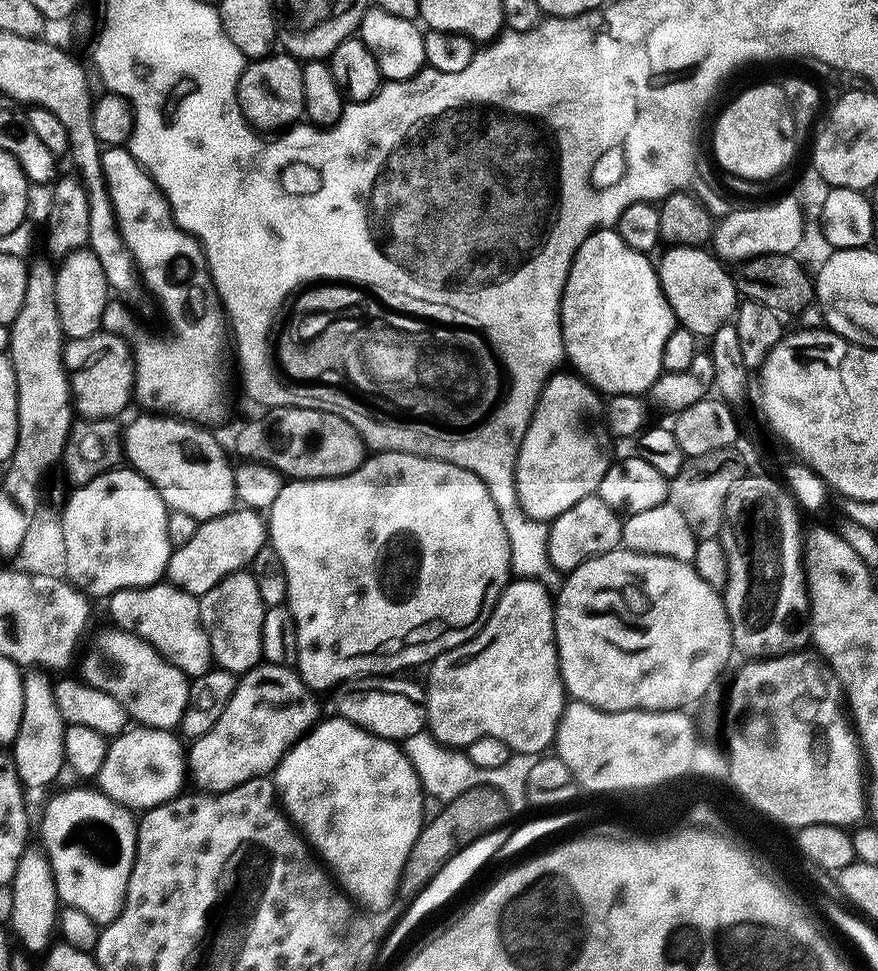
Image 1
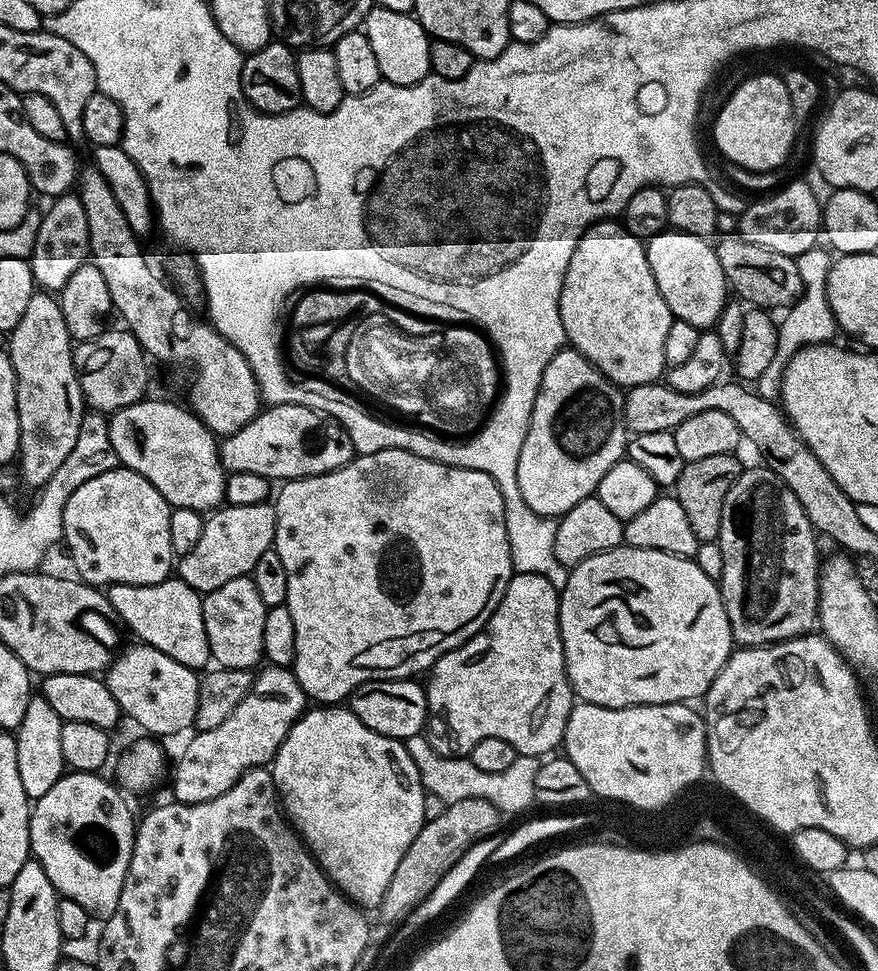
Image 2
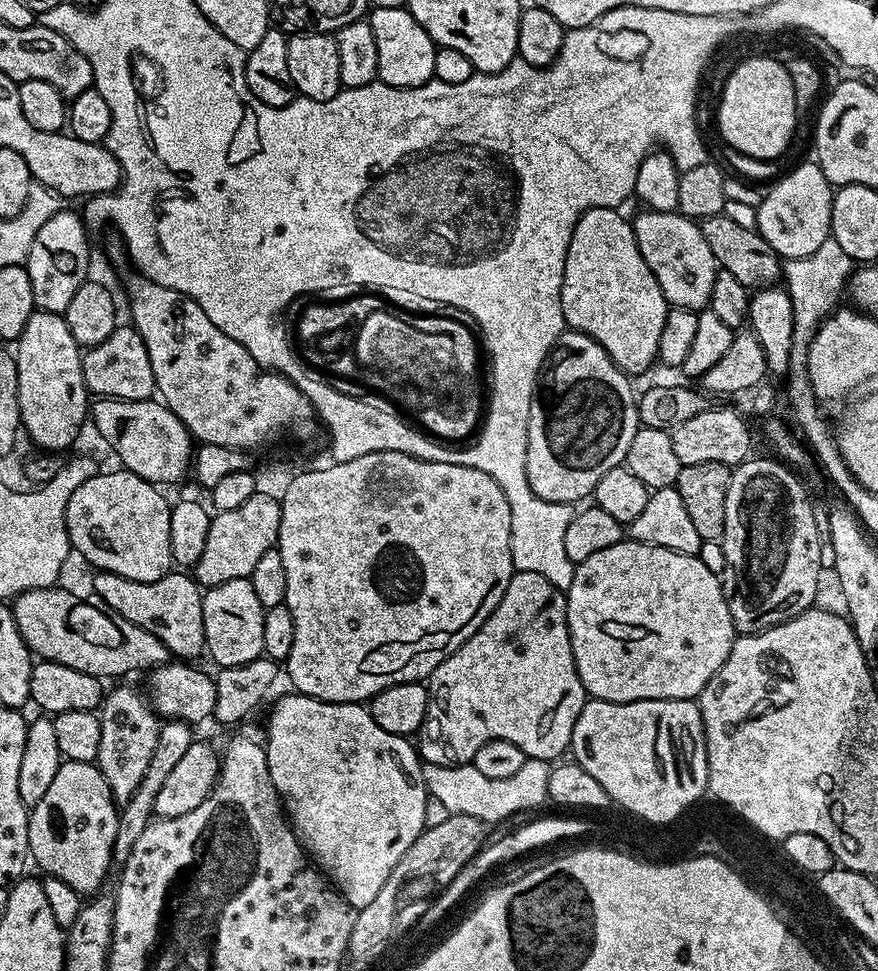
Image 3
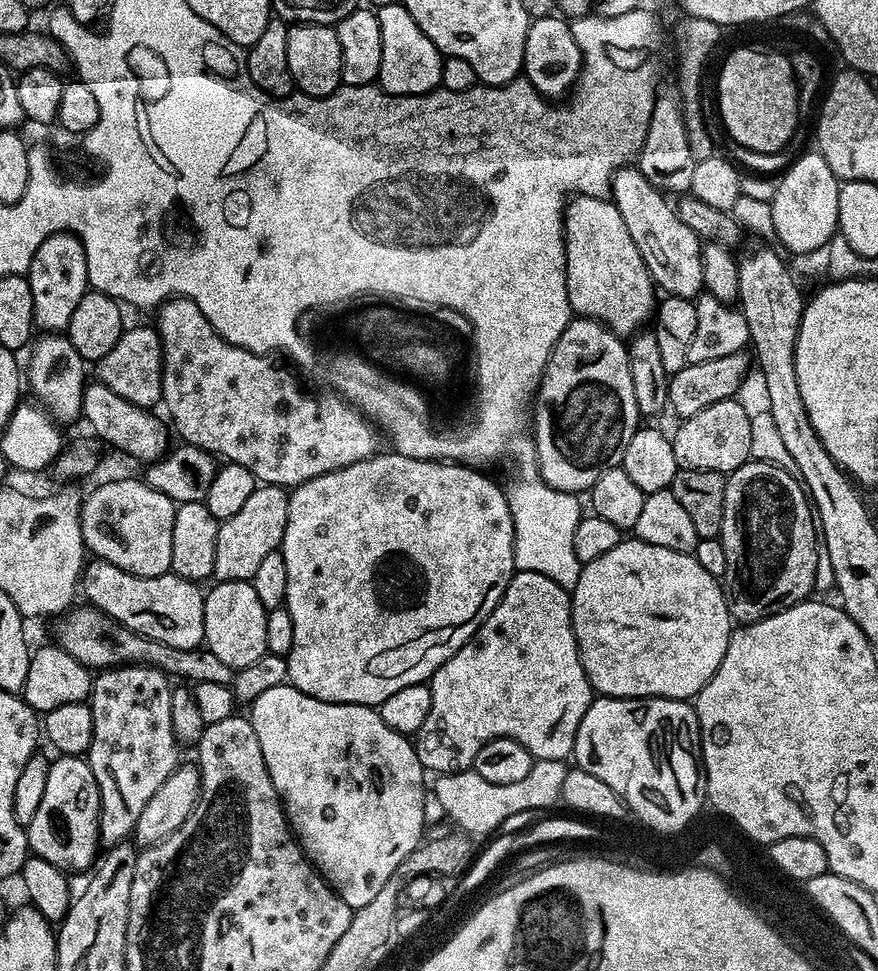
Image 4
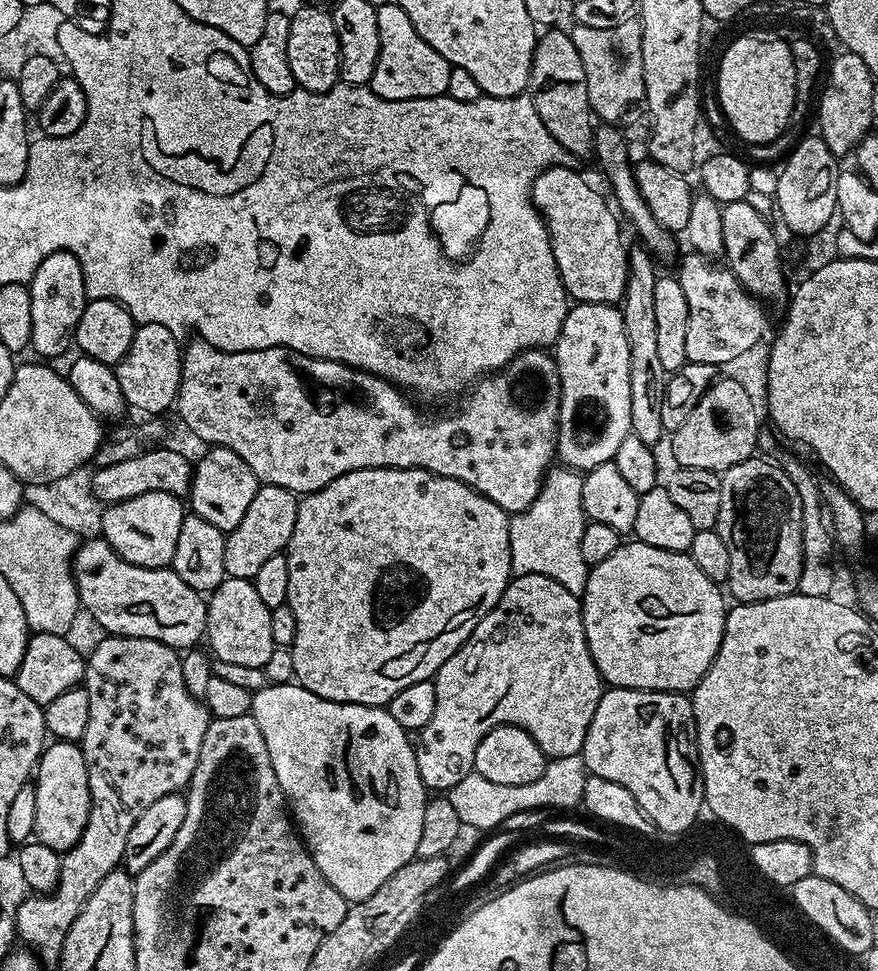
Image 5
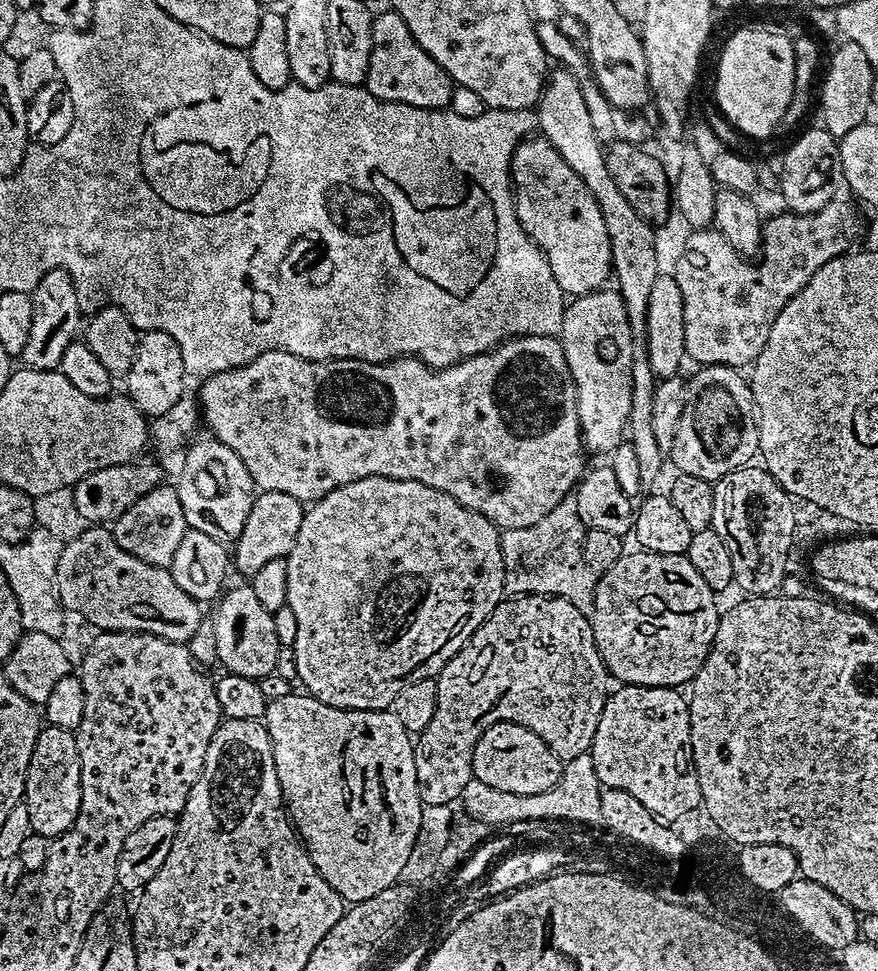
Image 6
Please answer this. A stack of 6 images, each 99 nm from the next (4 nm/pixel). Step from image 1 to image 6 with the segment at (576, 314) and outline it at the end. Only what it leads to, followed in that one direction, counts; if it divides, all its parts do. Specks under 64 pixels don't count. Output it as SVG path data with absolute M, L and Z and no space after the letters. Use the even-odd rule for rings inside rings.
M529 138L521 140L516 148L516 153L512 156L512 187L514 189L514 199L516 202L516 213L518 214L518 222L522 226L522 230L530 239L540 247L544 252L544 257L550 262L550 270L554 274L554 278L558 282L558 286L569 297L585 296L588 292L595 292L603 289L607 280L612 276L612 255L610 254L610 234L606 234L606 218L602 218L602 210L598 210L598 202L594 202L594 194L590 194L590 190L586 186L586 182L582 182L582 178L578 176L575 170L568 165L568 160L560 151L557 150L555 144L547 138Z

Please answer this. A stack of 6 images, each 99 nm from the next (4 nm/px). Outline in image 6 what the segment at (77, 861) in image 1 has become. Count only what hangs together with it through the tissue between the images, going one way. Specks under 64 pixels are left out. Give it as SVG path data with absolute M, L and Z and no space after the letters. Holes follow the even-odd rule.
M41 727L30 758L22 803L30 813L30 826L37 836L55 838L74 826L80 809L80 759L76 737L69 729Z

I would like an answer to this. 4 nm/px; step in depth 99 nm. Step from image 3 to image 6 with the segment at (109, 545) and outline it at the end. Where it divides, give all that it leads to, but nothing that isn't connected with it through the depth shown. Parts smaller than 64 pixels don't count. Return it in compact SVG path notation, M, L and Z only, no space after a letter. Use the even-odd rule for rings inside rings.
M161 486L150 490L146 498L138 498L138 502L134 502L134 506L126 510L126 514L122 514L114 521L116 541L124 550L142 558L147 564L161 566L171 565L174 553L178 550L178 545L182 543L184 533L188 529L182 502L175 487L172 486Z

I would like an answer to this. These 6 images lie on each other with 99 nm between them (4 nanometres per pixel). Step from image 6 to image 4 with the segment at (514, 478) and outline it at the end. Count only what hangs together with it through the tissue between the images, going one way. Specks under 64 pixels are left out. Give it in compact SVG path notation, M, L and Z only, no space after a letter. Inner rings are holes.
M174 296L172 299L164 301L155 313L155 316L156 321L154 321L154 327L160 334L162 350L164 351L162 404L163 407L168 407L169 417L167 416L167 419L170 421L175 435L177 432L177 434L181 436L179 439L183 441L183 443L198 446L202 450L211 452L213 456L229 464L241 464L242 466L246 466L246 470L250 470L250 474L254 474L261 485L275 486L285 490L297 488L298 485L304 484L308 480L318 478L327 472L333 472L336 468L345 468L354 462L362 462L366 458L377 455L378 449L381 447L381 445L379 446L381 433L378 431L377 425L369 420L355 403L345 399L339 391L327 390L328 392L311 392L310 389L303 388L303 386L300 385L299 378L296 377L290 369L283 368L280 364L275 364L275 362L272 361L273 357L271 355L251 352L250 350L239 348L230 342L226 342L216 333L214 326L210 326L206 314L202 314L202 310L198 310L196 303L194 303L193 300L187 300L184 296Z

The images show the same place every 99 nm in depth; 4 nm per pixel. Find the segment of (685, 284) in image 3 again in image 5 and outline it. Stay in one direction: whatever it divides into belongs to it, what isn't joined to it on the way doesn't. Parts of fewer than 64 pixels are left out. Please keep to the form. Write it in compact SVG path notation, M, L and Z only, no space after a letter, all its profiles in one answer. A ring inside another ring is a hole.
M600 122L595 125L594 157L596 156L605 178L608 179L609 186L612 187L613 197L611 196L611 199L614 201L619 215L625 221L628 219L632 223L633 230L640 235L639 243L647 248L657 261L663 262L663 260L670 259L676 252L676 244L672 241L675 240L673 233L663 228L658 222L658 218L654 218L654 214L650 214L650 206L646 206L646 202L638 190L633 161L628 161L628 144L616 127L617 125L612 122Z

